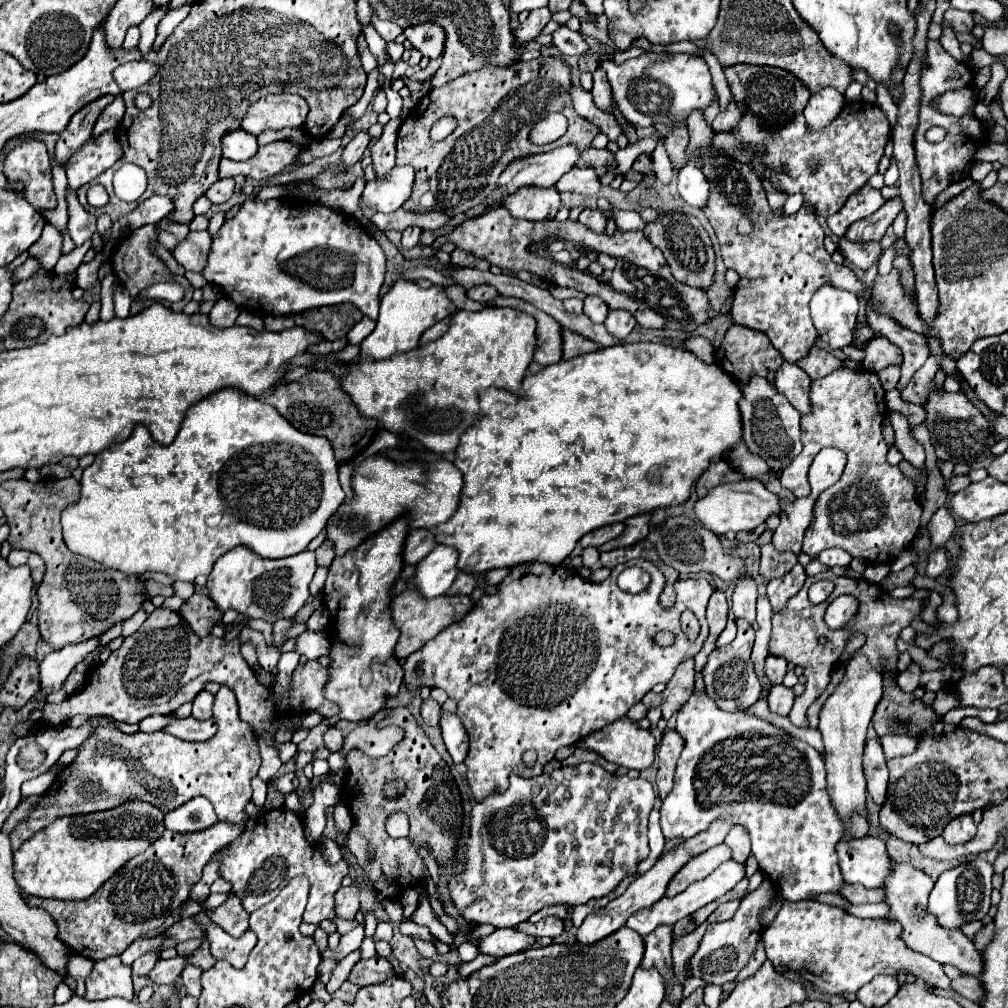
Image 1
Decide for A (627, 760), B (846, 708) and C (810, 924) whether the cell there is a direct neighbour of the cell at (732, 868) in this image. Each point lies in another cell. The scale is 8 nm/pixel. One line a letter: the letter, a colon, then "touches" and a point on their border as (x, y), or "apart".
A: apart
B: apart
C: apart

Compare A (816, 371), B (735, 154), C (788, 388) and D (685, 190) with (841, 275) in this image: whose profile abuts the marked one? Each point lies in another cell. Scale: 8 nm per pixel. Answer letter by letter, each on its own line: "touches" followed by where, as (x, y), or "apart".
A: touches (806, 356)
B: touches (732, 159)
C: touches (790, 362)
D: touches (706, 179)

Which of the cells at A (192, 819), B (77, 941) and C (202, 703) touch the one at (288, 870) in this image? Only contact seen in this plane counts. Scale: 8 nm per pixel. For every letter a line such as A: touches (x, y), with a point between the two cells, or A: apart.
A: apart
B: touches (231, 841)
C: apart

